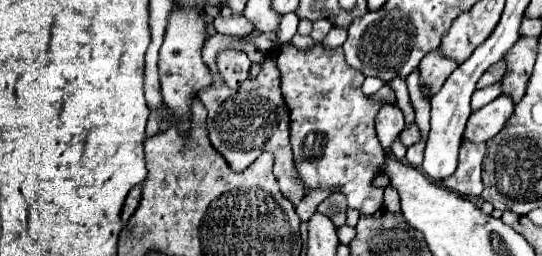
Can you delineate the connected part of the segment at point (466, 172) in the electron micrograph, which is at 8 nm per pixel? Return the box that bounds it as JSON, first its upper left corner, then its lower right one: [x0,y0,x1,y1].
[442,142,486,196]

